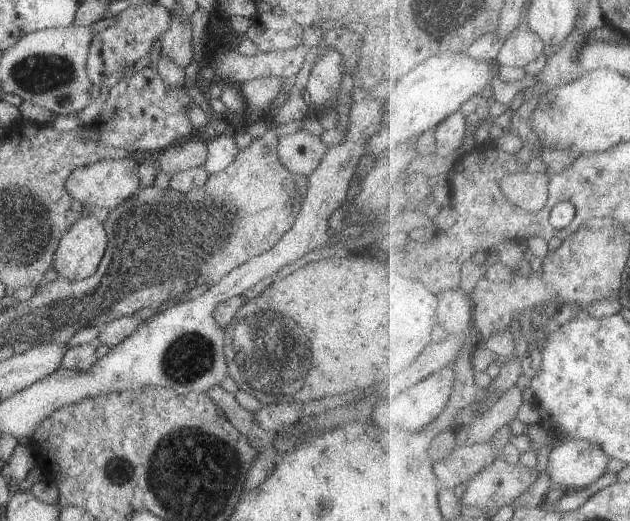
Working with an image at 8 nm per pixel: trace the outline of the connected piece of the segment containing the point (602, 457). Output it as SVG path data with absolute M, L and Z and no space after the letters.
M568 439L552 452L548 472L556 487L588 488L607 476L610 460L604 447L588 440Z

